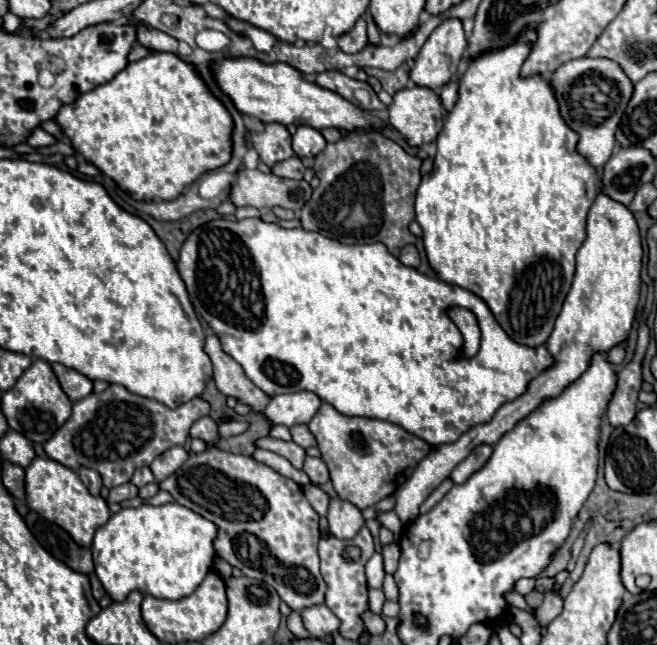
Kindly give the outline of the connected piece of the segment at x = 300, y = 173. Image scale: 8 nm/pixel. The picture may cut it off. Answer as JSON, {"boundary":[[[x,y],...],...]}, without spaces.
{"boundary":[[[290,157],[286,161],[280,161],[272,167],[272,173],[278,177],[286,177],[286,179],[302,179],[304,177],[306,167],[302,165],[302,161],[298,157]]]}

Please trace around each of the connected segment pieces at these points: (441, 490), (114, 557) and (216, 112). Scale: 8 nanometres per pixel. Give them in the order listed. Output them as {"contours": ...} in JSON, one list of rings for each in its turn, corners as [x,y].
{"contours":[[[[446,479],[446,481],[444,481],[444,483],[442,483],[442,485],[428,497],[422,505],[420,505],[420,513],[428,513],[428,511],[430,511],[430,509],[432,509],[432,507],[446,495],[446,491],[448,491],[452,485],[454,485],[454,483],[452,483],[450,479]]],[[[166,503],[160,507],[140,505],[120,509],[110,517],[106,525],[102,525],[92,541],[92,555],[96,565],[96,575],[102,581],[104,589],[114,601],[124,601],[130,591],[140,591],[144,595],[152,595],[158,599],[184,599],[196,591],[196,587],[204,581],[204,577],[212,571],[214,565],[214,539],[218,535],[218,527],[196,515],[192,509],[182,507],[178,503]]],[[[150,53],[148,57],[128,63],[114,79],[80,95],[74,103],[64,105],[56,123],[70,139],[76,153],[96,165],[116,185],[128,191],[136,201],[172,201],[184,187],[192,185],[202,173],[214,171],[230,161],[232,117],[226,107],[212,97],[194,67],[172,53]]]]}

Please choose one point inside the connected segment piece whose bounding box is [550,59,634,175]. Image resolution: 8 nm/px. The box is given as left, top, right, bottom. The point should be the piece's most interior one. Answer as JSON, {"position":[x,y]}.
{"position":[592,93]}

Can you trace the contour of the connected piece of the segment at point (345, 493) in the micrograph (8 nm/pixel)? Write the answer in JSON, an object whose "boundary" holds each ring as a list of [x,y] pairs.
{"boundary":[[[328,403],[318,409],[318,413],[308,423],[308,429],[318,441],[318,449],[330,469],[330,479],[338,497],[350,501],[358,509],[372,507],[378,501],[390,497],[416,469],[420,459],[424,459],[424,455],[428,455],[432,449],[428,443],[394,423],[346,417]]]}

